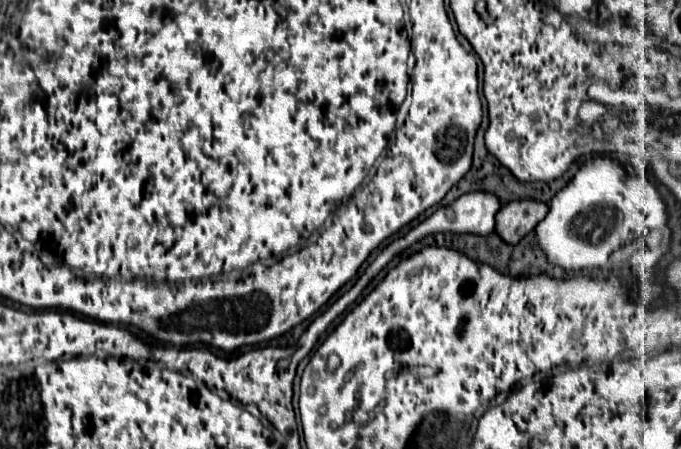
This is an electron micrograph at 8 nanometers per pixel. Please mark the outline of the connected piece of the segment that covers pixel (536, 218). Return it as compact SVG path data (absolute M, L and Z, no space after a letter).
M516 200L504 204L496 214L496 232L508 244L520 242L548 214L548 204L538 200Z

